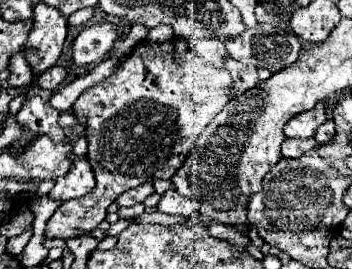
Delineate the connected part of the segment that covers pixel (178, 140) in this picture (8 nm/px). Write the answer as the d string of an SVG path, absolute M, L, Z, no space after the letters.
M171 38L167 42L141 42L137 44L115 68L115 72L99 82L93 88L87 88L77 102L73 104L73 112L77 118L85 118L85 136L89 142L87 160L95 172L97 186L83 198L63 202L57 212L47 220L45 238L61 238L69 240L79 234L87 234L95 230L95 226L105 220L107 208L111 202L119 198L119 194L141 186L145 182L153 182L157 178L169 180L177 168L185 162L195 140L201 136L203 128L223 110L225 102L229 102L231 76L227 70L211 68L203 58L195 52L195 38Z

